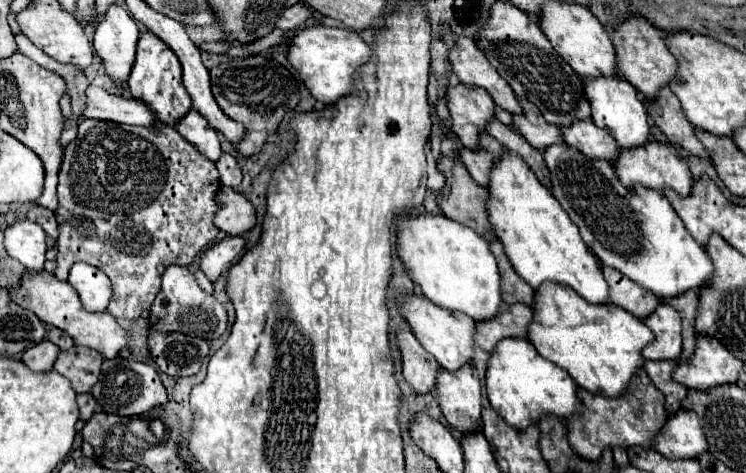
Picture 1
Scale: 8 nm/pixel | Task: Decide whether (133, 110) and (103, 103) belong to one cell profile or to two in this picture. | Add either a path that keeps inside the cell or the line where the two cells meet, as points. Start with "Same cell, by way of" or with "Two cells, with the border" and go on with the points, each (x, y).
Same cell, by way of (118, 107)

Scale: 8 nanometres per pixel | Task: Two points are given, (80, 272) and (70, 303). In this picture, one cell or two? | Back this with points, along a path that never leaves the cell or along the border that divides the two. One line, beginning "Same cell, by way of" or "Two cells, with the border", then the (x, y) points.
Two cells, with the border (67, 281), (78, 293), (80, 302), (82, 302), (86, 310), (93, 313), (107, 311)

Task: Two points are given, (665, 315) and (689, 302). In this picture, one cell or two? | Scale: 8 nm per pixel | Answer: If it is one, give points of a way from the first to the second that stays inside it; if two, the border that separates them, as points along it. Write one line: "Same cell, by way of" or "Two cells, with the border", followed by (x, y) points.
Two cells, with the border (664, 302), (668, 303), (670, 306), (672, 306), (672, 308), (675, 308), (680, 313), (682, 325), (681, 335), (683, 340), (681, 358)

